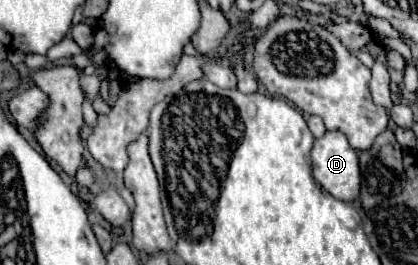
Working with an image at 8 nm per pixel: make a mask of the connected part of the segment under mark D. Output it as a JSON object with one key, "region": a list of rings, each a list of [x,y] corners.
{"region":[[[327,131],[323,137],[315,139],[311,147],[311,163],[313,163],[313,175],[317,183],[327,193],[331,193],[335,199],[355,201],[359,197],[359,187],[361,187],[359,159],[357,159],[357,153],[351,149],[347,137],[341,131]]]}

